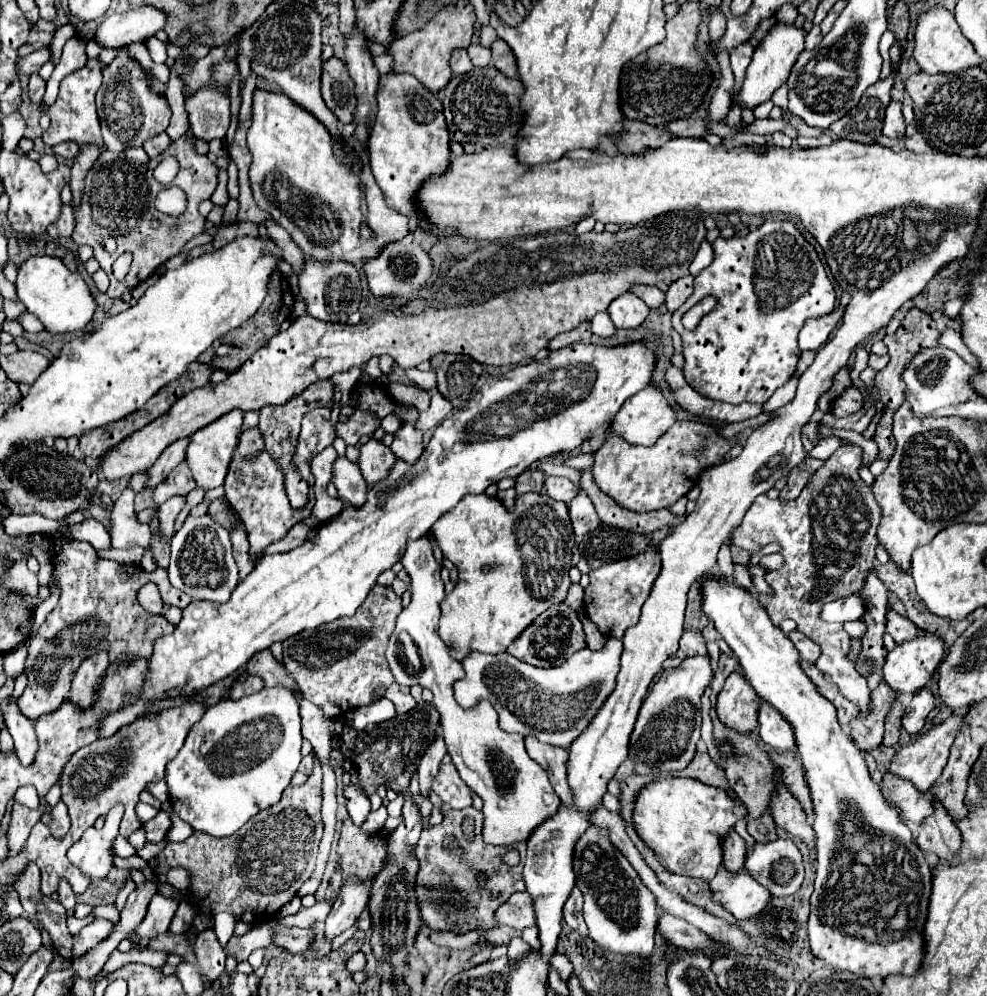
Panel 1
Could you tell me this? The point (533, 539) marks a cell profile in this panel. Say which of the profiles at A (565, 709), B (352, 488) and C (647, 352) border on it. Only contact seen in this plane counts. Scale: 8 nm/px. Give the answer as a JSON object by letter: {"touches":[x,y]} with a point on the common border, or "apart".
{"A":{"touches":[483,653]},"B":"apart","C":{"touches":[454,506]}}

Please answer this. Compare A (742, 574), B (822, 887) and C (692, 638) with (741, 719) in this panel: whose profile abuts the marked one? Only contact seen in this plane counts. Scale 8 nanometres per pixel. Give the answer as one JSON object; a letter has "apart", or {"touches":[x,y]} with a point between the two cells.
{"A":"apart","B":{"touches":[753,689]},"C":"apart"}

